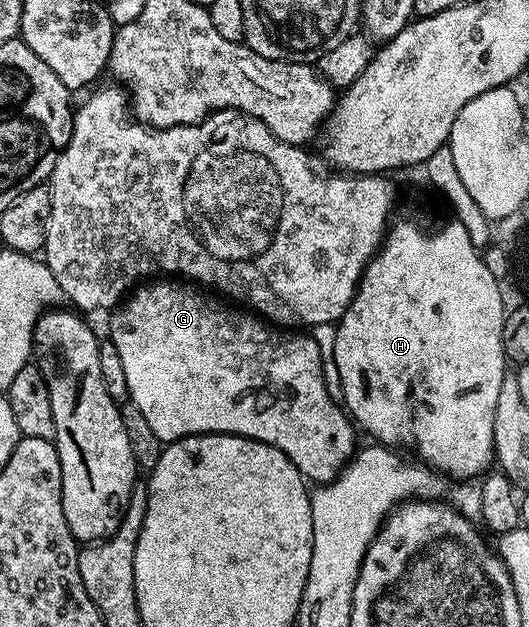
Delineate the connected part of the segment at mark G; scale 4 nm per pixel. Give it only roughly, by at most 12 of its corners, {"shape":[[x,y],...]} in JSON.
{"shape":[[180,280],[110,341],[164,444],[237,434],[309,483],[358,449],[311,333]]}

